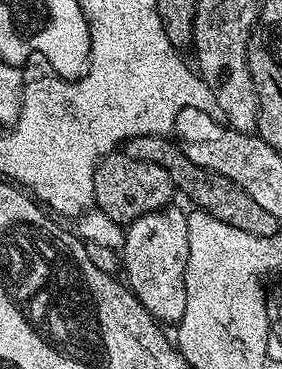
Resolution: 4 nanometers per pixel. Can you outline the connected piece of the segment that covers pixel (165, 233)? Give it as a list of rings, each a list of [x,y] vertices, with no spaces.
[[[166,207],[157,213],[148,213],[139,219],[135,219],[124,230],[123,271],[124,280],[127,282],[134,295],[147,307],[147,311],[158,323],[176,323],[183,319],[183,311],[187,311],[187,283],[185,282],[185,268],[187,267],[187,255],[189,254],[189,236],[187,235],[187,223],[185,222],[186,210]]]

